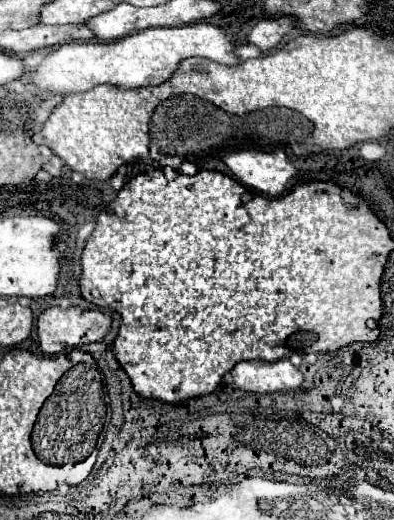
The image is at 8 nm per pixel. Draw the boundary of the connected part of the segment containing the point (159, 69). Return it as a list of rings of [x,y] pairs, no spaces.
[[[209,23],[153,27],[111,43],[75,41],[61,45],[45,55],[45,59],[27,73],[27,81],[35,87],[41,99],[49,99],[53,95],[69,95],[75,91],[89,91],[95,85],[113,85],[121,89],[161,85],[171,77],[179,61],[187,57],[205,57],[223,65],[237,65],[239,59],[235,57],[233,49],[235,45],[231,39],[227,39],[225,31]]]

